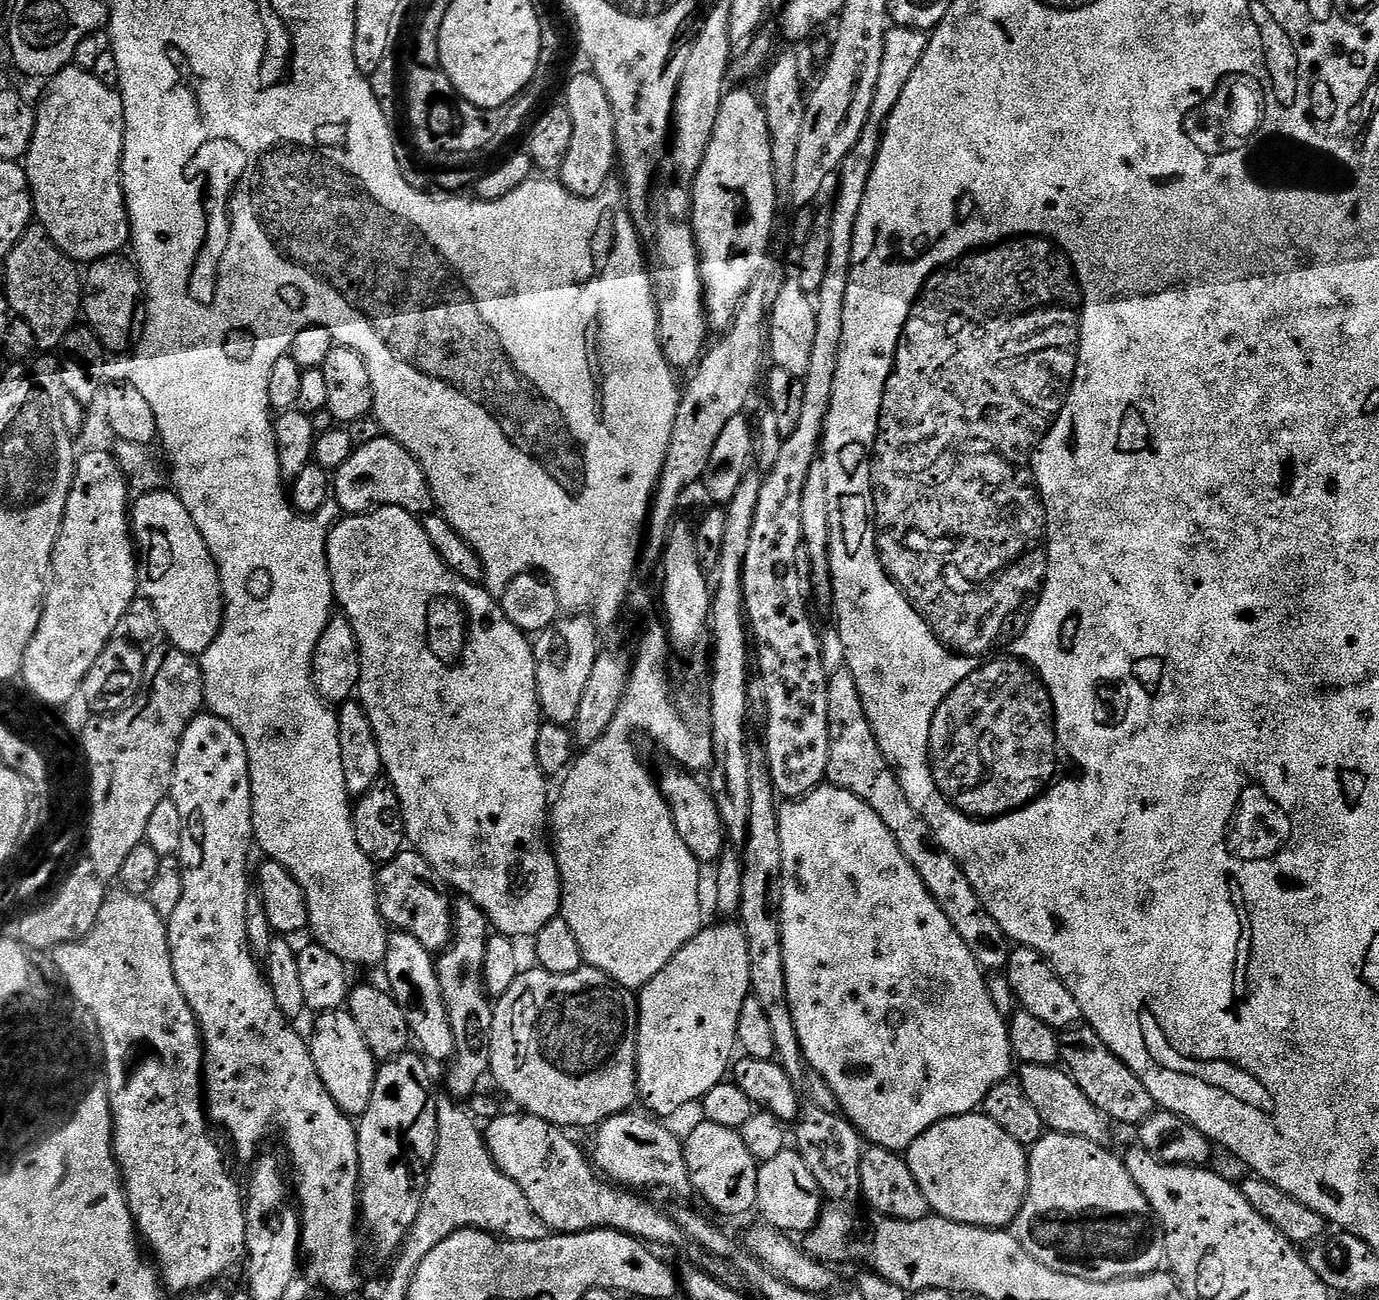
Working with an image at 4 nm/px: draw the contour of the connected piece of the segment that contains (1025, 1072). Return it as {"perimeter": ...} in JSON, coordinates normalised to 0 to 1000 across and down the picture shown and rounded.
{"perimeter":[[[743,818],[739,825],[740,838],[743,839],[744,845],[747,845],[747,848],[750,848],[753,857],[756,857],[756,863],[759,870],[788,875],[788,878],[794,880],[806,881],[807,862],[799,858],[796,851],[793,851],[793,848],[790,848],[790,845],[785,842],[782,832],[779,832],[779,829],[771,821]]]}

